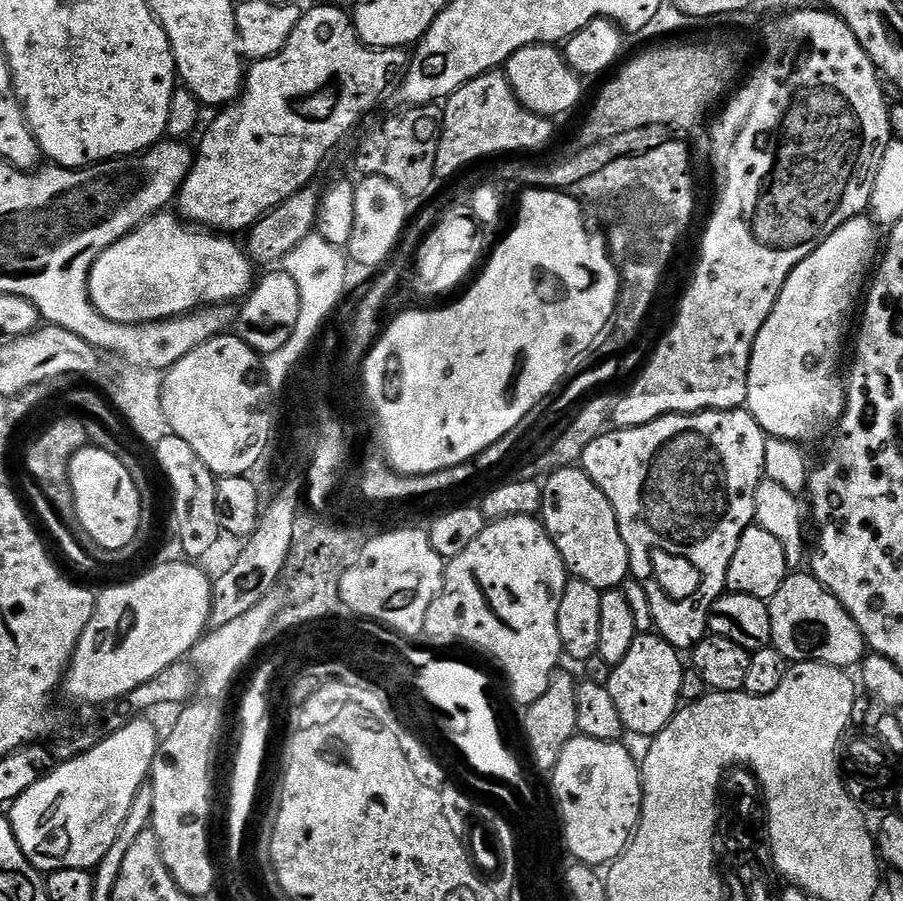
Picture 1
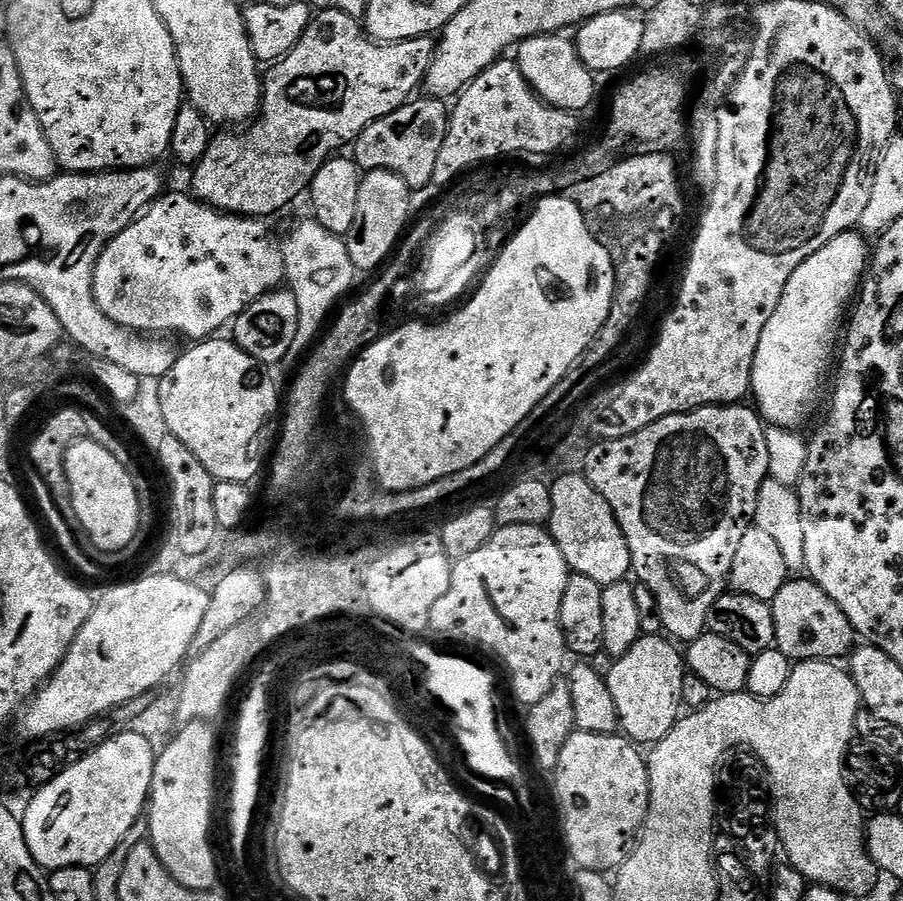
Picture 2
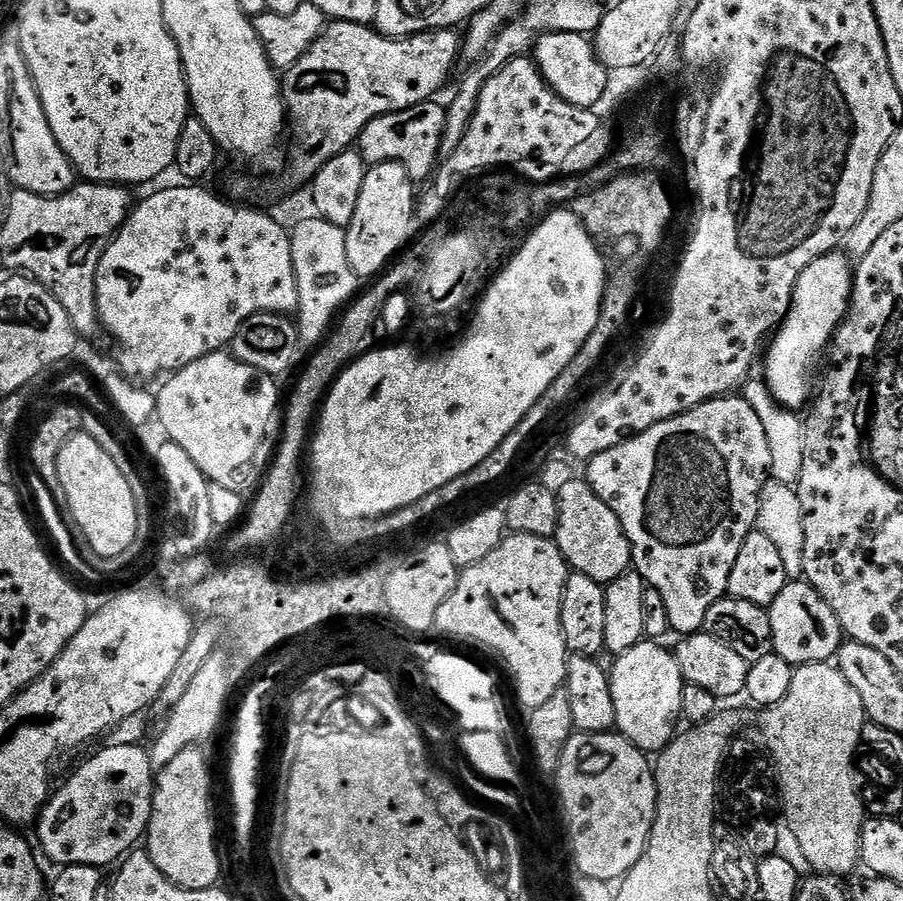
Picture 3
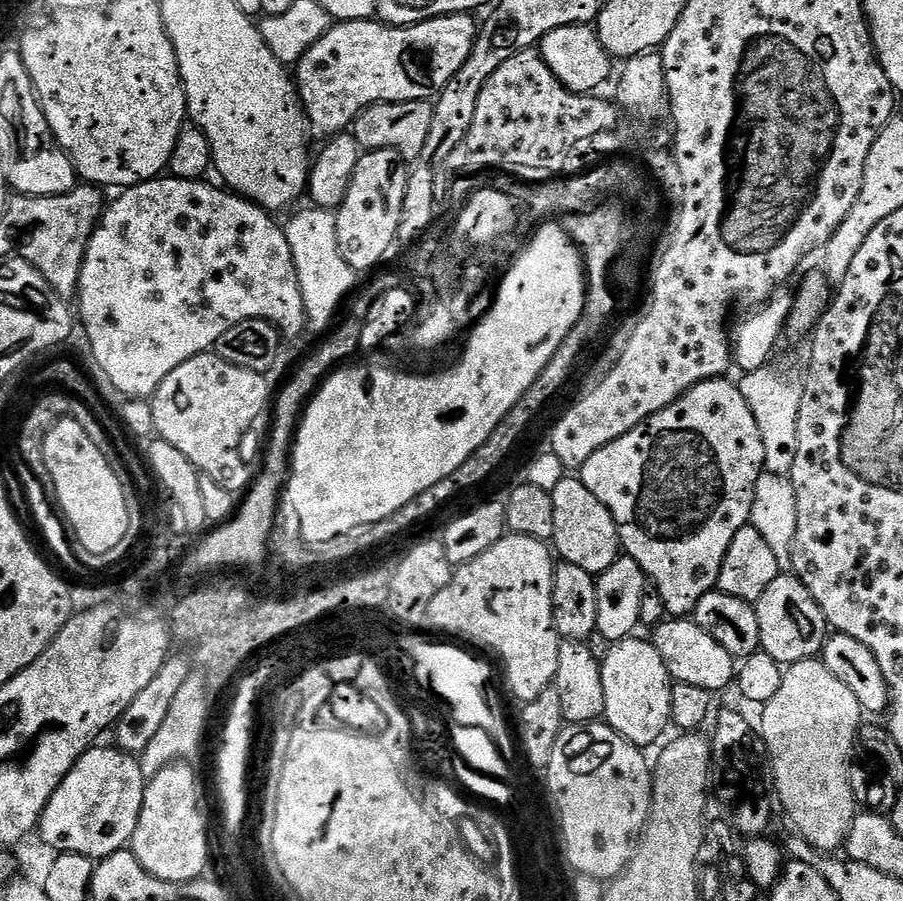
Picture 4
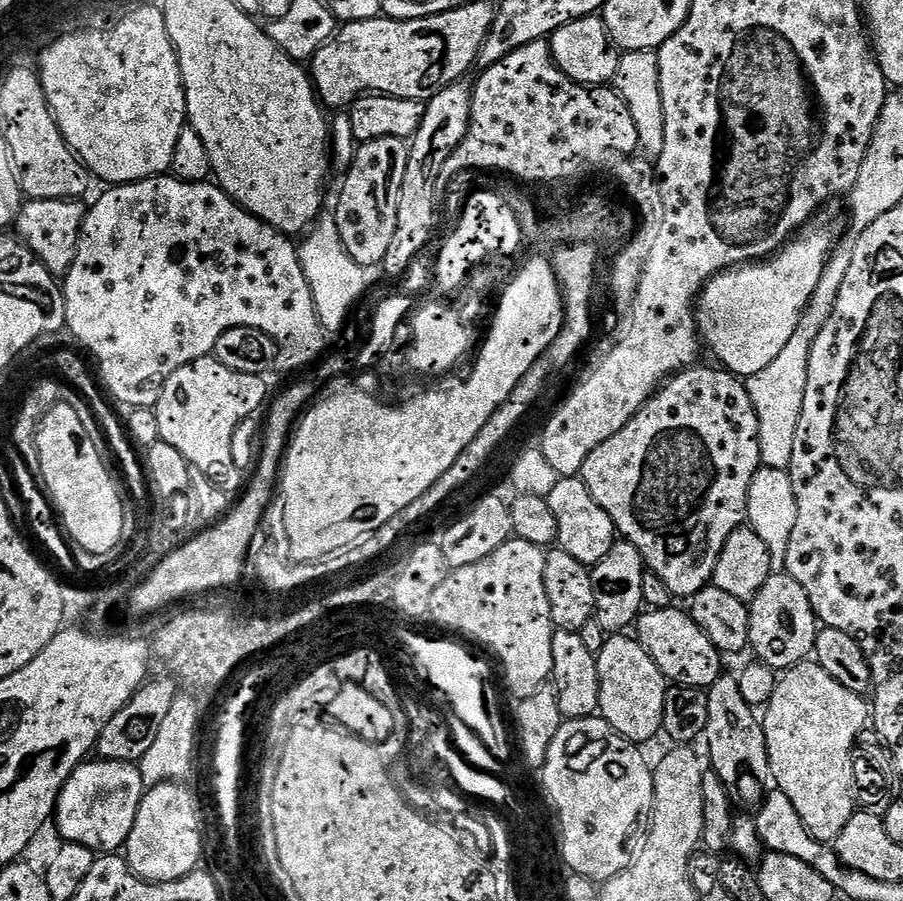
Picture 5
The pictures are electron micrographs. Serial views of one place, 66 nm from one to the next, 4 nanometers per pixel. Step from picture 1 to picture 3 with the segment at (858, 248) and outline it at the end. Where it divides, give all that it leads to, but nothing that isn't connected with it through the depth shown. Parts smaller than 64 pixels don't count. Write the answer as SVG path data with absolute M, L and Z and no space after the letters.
M840 250L820 256L809 268L802 270L792 291L788 313L771 337L772 345L768 348L768 361L762 373L772 397L784 408L800 410L800 407L803 409L809 403L814 392L812 371L816 368L816 359L824 347L825 351L831 345L832 337L836 335L836 329L848 310L853 279L853 261L848 261Z

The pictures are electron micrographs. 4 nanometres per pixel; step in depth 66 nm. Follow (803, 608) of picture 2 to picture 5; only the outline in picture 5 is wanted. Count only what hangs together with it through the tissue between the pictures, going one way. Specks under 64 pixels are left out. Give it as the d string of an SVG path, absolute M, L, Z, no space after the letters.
M774 574L762 590L750 601L752 614L751 651L756 651L759 663L777 670L787 670L803 664L813 655L816 647L818 621L810 606L810 598L800 583L790 575Z

